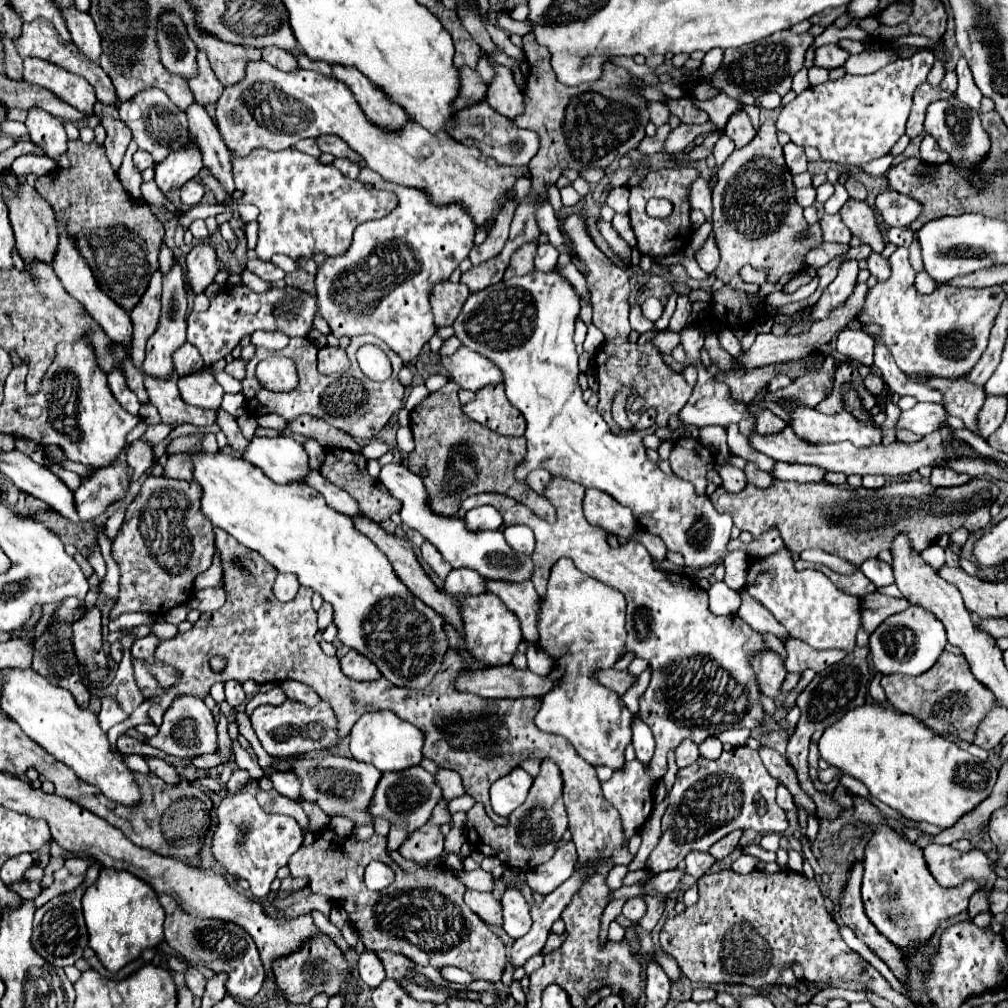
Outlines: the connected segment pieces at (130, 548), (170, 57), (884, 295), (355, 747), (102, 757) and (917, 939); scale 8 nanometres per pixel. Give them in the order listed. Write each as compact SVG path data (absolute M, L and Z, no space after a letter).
M171 479L171 489L141 489L139 501L147 501L143 507L127 507L123 527L117 535L117 541L113 541L113 559L119 565L121 579L119 579L119 595L115 601L115 607L111 609L109 617L117 619L125 611L147 611L151 615L165 615L175 605L185 603L191 597L193 581L199 573L209 569L211 559L215 555L215 533L211 521L201 513L201 485L197 481L179 481Z
M163 13L159 19L159 51L163 65L183 79L195 75L195 43L187 37L185 25L175 13Z
M899 247L889 257L891 277L871 289L863 311L859 313L859 321L877 323L881 327L877 341L891 351L903 373L945 379L963 377L973 369L987 347L989 331L1005 301L1005 291L1001 287L955 289L941 285L931 295L921 295L913 287L915 273L907 257L909 251L905 247Z
M391 711L361 715L359 721L353 725L349 737L351 737L353 757L357 761L375 765L381 773L383 771L403 771L407 767L419 765L419 761L423 759L423 753L421 753L423 733L419 733L419 729L415 729L411 723L397 719Z
M3 669L1 679L1 707L19 723L27 737L35 739L57 761L71 767L79 779L99 787L111 801L127 807L141 803L141 791L133 771L127 767L123 755L111 747L107 733L91 709L81 709L67 689L43 681L33 669Z
M855 797L853 803L855 817L875 827L875 835L865 849L865 875L861 887L865 913L881 935L885 935L903 955L909 955L917 949L917 943L927 943L931 939L941 921L967 913L967 903L971 895L979 891L979 883L967 879L957 887L943 889L931 877L919 847L893 831L881 817L881 811L867 799Z

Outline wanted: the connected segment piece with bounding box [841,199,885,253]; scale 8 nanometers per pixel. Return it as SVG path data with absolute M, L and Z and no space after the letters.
M849 199L841 209L841 217L851 233L861 239L861 243L869 245L875 253L881 253L885 249L885 239L875 221L875 213L865 201Z

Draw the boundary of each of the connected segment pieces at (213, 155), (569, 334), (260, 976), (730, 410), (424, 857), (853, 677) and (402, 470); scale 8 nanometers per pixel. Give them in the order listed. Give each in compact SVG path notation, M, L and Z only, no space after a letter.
M197 103L187 109L187 121L191 135L197 139L197 145L201 147L205 167L209 167L209 171L223 185L223 189L229 195L233 195L235 183L231 173L231 153L227 153L227 147L223 145L223 139L219 137L215 123L207 115L207 111Z
M531 271L523 277L503 279L489 289L469 295L465 301L453 329L455 335L463 341L471 351L481 353L491 359L505 373L505 393L507 399L523 413L527 421L527 457L523 465L519 465L517 475L519 481L525 481L527 473L533 469L547 469L555 477L565 477L583 487L595 487L621 505L629 507L639 523L653 535L661 537L669 551L677 551L685 557L685 565L693 569L705 569L719 565L727 555L727 543L731 539L733 519L729 513L717 513L711 499L707 495L697 495L693 483L677 477L665 475L657 463L653 463L647 453L641 437L637 433L621 437L611 431L611 427L603 421L595 407L589 407L583 401L583 391L577 383L579 365L577 351L573 343L575 321L581 311L581 301L573 285L561 279L557 273L541 273Z
M157 893L159 903L163 905L167 919L165 919L165 941L189 963L199 965L203 963L207 969L225 973L227 975L227 991L229 995L237 995L239 999L251 999L259 993L261 983L265 979L265 969L259 959L255 943L249 939L249 933L235 923L221 921L221 919L199 919L187 915L177 901L167 893Z
M697 363L697 369L699 369L699 381L697 381L687 405L679 411L683 425L695 425L695 427L720 425L726 427L728 424L737 423L749 415L747 407L729 395L731 391L727 385L717 383L713 391L705 393L703 381L713 379L713 377L705 377L703 367L699 363Z
M441 797L433 809L429 821L423 827L411 831L397 851L405 859L409 859L417 865L425 865L425 861L437 859L443 853L441 825L449 823L449 821L451 821L451 813L449 813L447 801Z
M857 647L853 653L849 653L841 663L831 665L831 669L825 669L823 673L817 673L815 679L805 687L805 691L797 697L797 705L801 709L801 719L797 723L797 731L795 735L789 739L787 743L787 759L789 763L795 767L797 771L797 779L801 789L817 803L817 815L819 819L837 819L839 813L843 811L843 807L839 803L833 801L831 793L823 793L817 791L809 779L809 765L807 765L807 753L809 753L809 743L811 743L811 735L815 733L817 727L829 727L833 725L839 717L843 717L843 713L847 713L853 707L859 707L865 703L865 695L867 695L867 685L869 685L869 669L867 669L867 651L863 647Z
M395 463L385 465L381 469L379 481L387 487L387 491L395 499L399 499L403 503L403 509L401 509L403 525L417 529L427 541L431 541L439 549L443 559L451 563L451 567L455 567L455 569L457 567L471 567L487 579L509 581L509 583L521 583L521 581L527 581L527 579L533 577L531 555L523 555L523 553L513 551L509 547L509 543L505 541L501 531L479 531L479 533L475 533L475 531L467 529L463 519L439 515L433 509L429 509L427 489L425 489L421 477L415 475L413 471L409 471L405 465L395 465Z

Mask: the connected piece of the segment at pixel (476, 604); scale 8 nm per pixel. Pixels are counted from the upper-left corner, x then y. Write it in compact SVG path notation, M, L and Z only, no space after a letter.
M481 593L475 597L459 597L461 607L463 607L463 639L467 643L467 651L479 659L485 661L493 667L497 665L509 665L517 645L523 641L521 637L521 625L517 615L507 609L507 605L503 601L499 601L499 597L495 593Z

